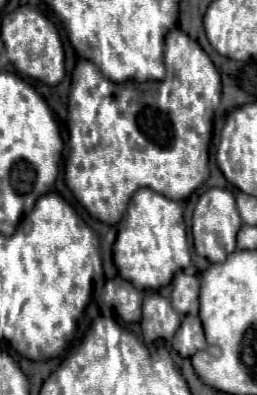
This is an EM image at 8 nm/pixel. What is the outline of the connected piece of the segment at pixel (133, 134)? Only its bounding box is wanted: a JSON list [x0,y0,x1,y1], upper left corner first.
[65,27,221,225]

